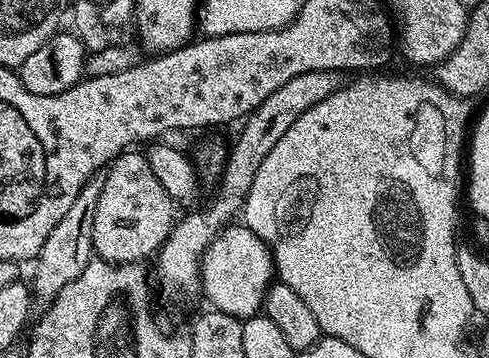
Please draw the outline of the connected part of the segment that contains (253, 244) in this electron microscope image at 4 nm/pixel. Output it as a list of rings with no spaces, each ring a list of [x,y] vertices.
[[[242,223],[227,226],[209,245],[202,256],[201,283],[202,295],[210,301],[209,306],[218,309],[224,314],[230,314],[239,319],[255,316],[265,302],[266,292],[274,279],[274,261],[268,245],[263,243],[255,232]]]

